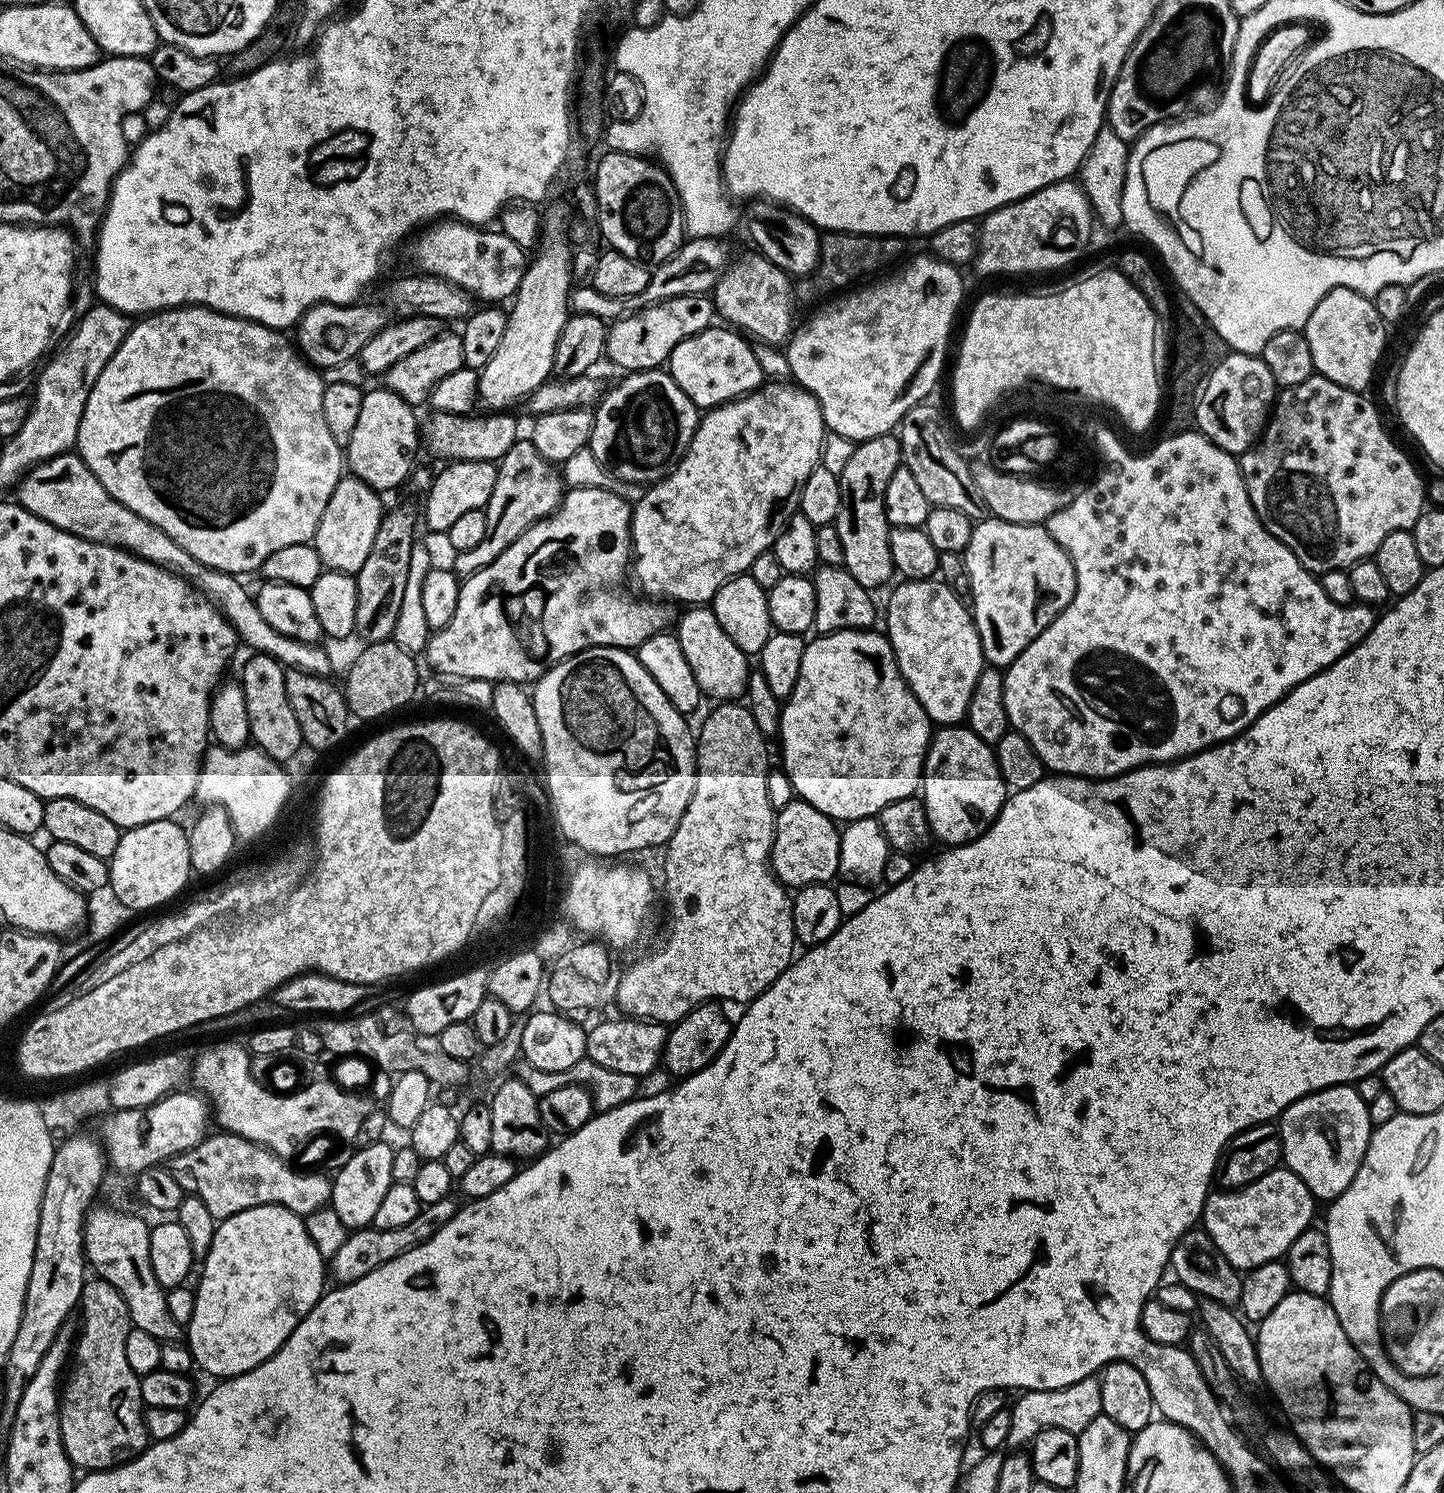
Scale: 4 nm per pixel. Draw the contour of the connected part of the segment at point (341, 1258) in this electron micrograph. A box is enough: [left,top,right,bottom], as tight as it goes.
[330,1196,458,1285]

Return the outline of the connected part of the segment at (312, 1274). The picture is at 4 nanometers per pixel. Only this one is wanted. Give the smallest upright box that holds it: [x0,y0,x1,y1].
[186,1204,326,1378]

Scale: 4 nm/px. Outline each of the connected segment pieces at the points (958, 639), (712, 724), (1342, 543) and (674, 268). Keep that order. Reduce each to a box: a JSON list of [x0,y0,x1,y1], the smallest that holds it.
[[888,578,986,726],[614,702,798,1026],[1238,374,1426,574],[568,236,730,322]]

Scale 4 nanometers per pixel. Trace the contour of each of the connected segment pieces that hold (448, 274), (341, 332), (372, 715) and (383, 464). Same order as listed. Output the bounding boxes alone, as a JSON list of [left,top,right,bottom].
[[412,218,526,301],[294,304,390,369],[342,638,422,720],[346,387,422,494]]

